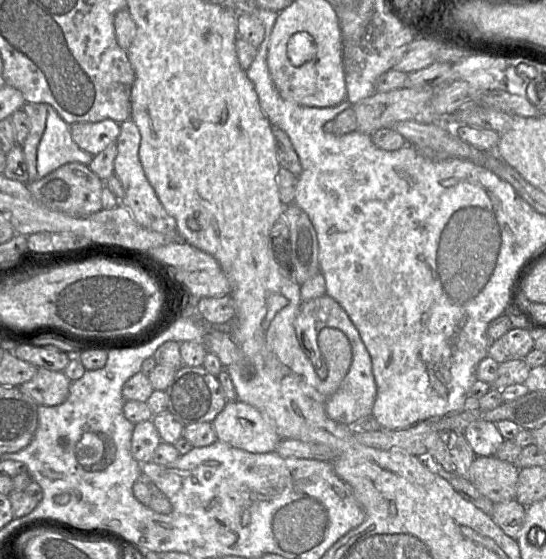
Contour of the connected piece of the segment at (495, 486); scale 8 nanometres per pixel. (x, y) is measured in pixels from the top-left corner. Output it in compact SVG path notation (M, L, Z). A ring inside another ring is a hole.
M476 456L467 480L493 503L514 500L520 468L495 456Z

